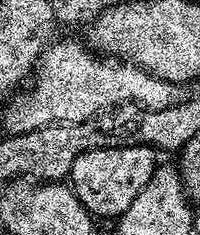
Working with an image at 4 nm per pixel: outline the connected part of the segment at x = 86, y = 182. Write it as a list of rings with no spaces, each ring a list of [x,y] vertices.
[[[107,143],[101,149],[89,149],[81,153],[71,167],[68,180],[71,188],[94,218],[116,219],[131,207],[135,195],[147,187],[151,175],[159,164],[158,150],[152,145],[140,143]]]

